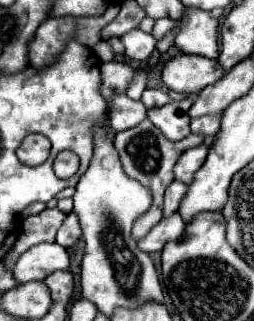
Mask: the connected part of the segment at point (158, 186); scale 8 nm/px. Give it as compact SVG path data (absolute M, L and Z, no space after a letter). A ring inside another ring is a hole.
M144 119L140 125L136 125L136 127L132 127L132 129L126 129L126 131L116 133L116 137L114 137L114 147L116 147L118 155L120 155L120 161L122 161L124 171L126 171L132 179L136 179L136 181L140 181L144 187L148 187L148 189L152 191L152 195L154 195L154 203L152 203L152 207L148 209L148 213L144 213L142 217L138 217L138 221L136 221L134 227L132 227L132 237L134 237L136 241L142 239L142 237L162 219L164 191L166 191L166 187L174 181L172 169L174 169L178 157L180 157L186 149L196 147L196 145L202 145L202 141L204 141L204 137L200 137L200 135L188 135L186 139L174 143L174 141L166 139L166 137L162 135L162 131L160 131L150 119Z

